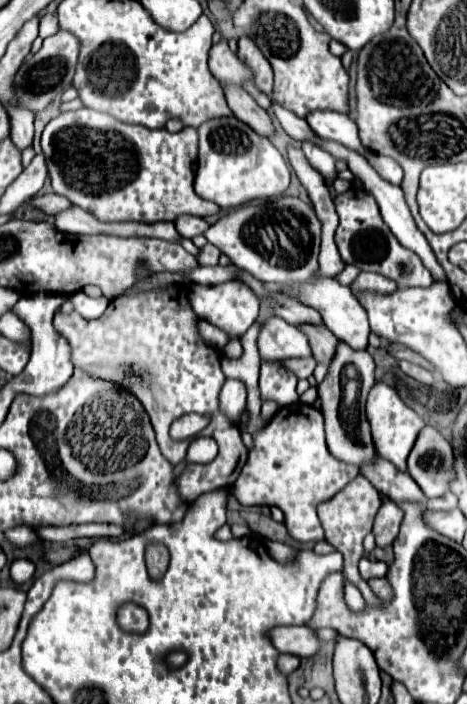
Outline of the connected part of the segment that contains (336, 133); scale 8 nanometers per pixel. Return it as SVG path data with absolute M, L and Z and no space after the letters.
M319 110L317 114L309 114L307 122L309 122L311 130L321 140L337 142L337 144L357 152L365 160L369 160L373 156L373 152L363 146L363 142L359 138L359 132L357 132L357 124L349 116L337 114L337 112L331 112L331 110Z

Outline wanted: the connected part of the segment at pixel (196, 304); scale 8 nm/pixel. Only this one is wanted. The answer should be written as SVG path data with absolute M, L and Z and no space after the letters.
M229 280L223 284L215 284L215 286L191 284L189 286L189 304L191 304L193 312L197 314L197 318L215 324L217 328L225 330L227 334L231 334L235 338L243 336L247 332L247 328L257 320L257 314L259 314L257 294L253 294L253 290L239 280Z

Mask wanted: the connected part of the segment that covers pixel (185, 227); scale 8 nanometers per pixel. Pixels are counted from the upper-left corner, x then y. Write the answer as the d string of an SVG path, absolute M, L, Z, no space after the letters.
M185 216L185 218L177 218L175 222L177 226L177 232L185 238L195 238L195 236L201 236L207 228L209 228L209 222L205 218L197 218L197 216Z

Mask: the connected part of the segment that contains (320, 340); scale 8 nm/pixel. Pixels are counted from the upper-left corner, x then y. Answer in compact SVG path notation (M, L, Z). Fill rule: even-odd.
M301 326L301 330L305 330L311 350L313 350L313 358L317 360L317 364L331 364L331 360L335 358L337 346L339 346L339 338L333 336L325 326Z

